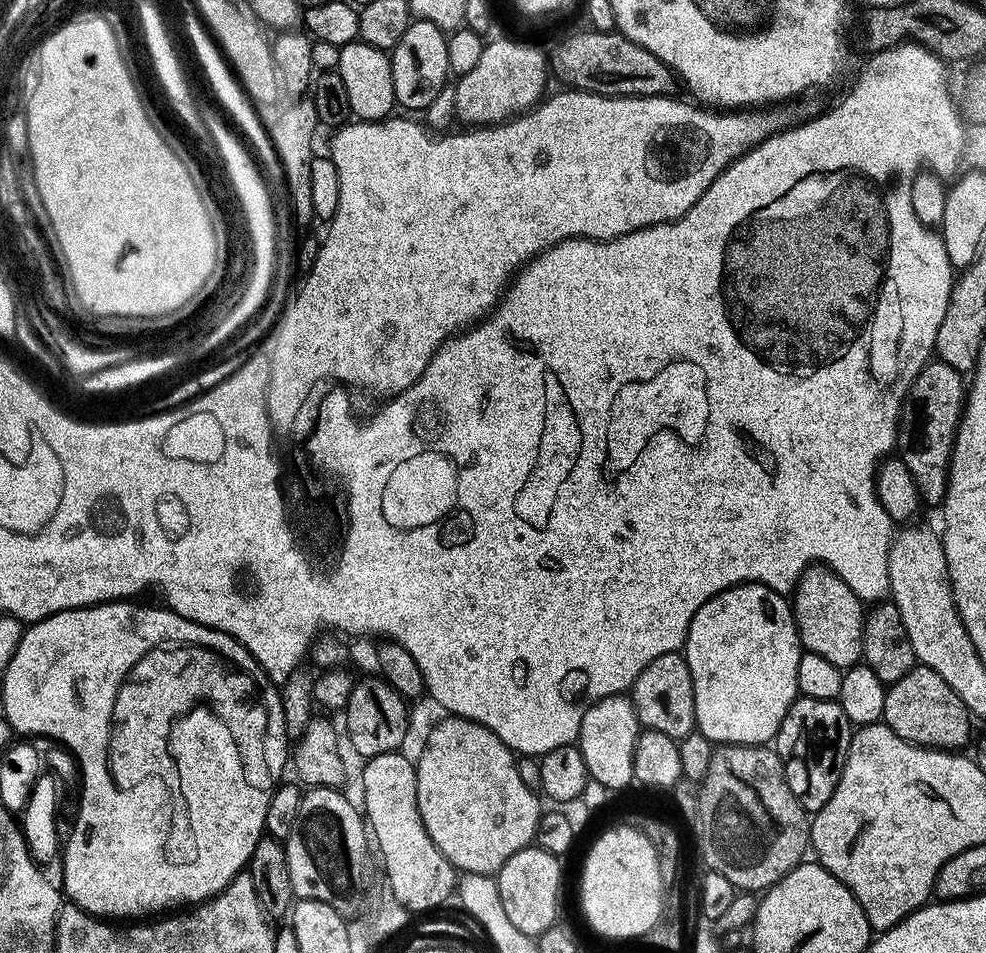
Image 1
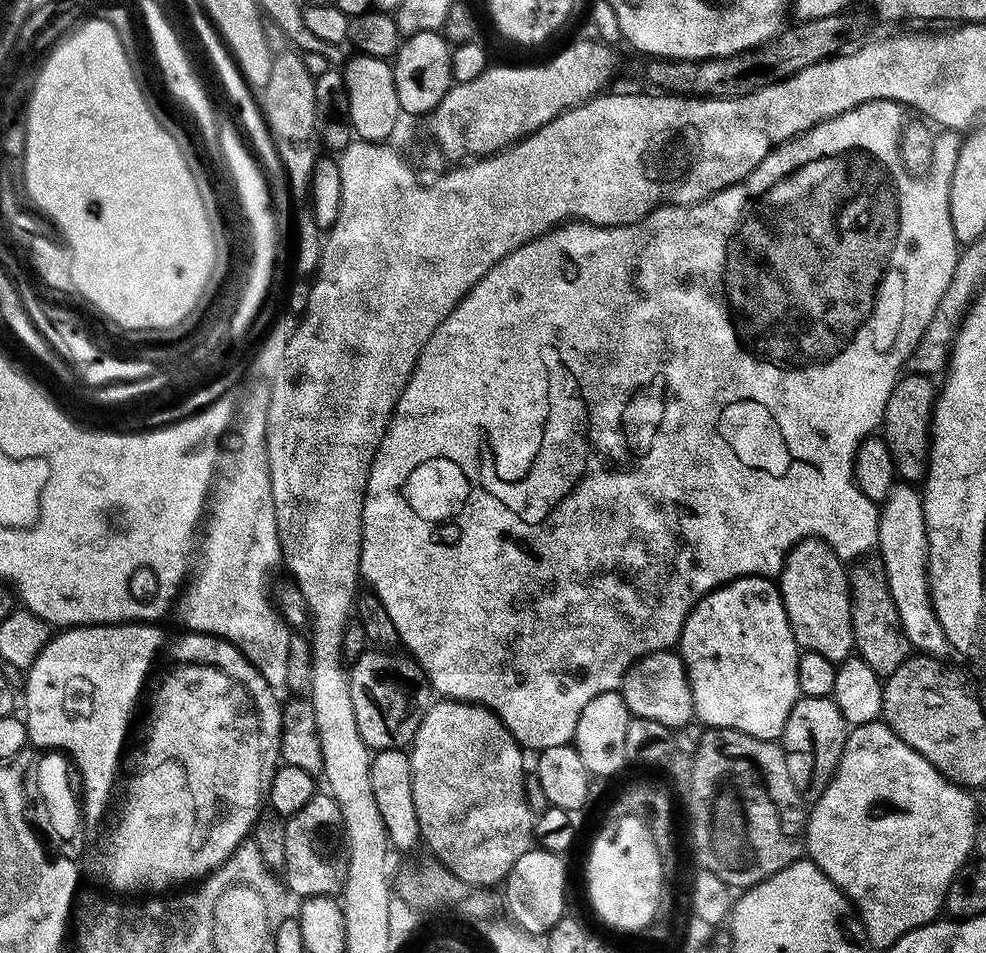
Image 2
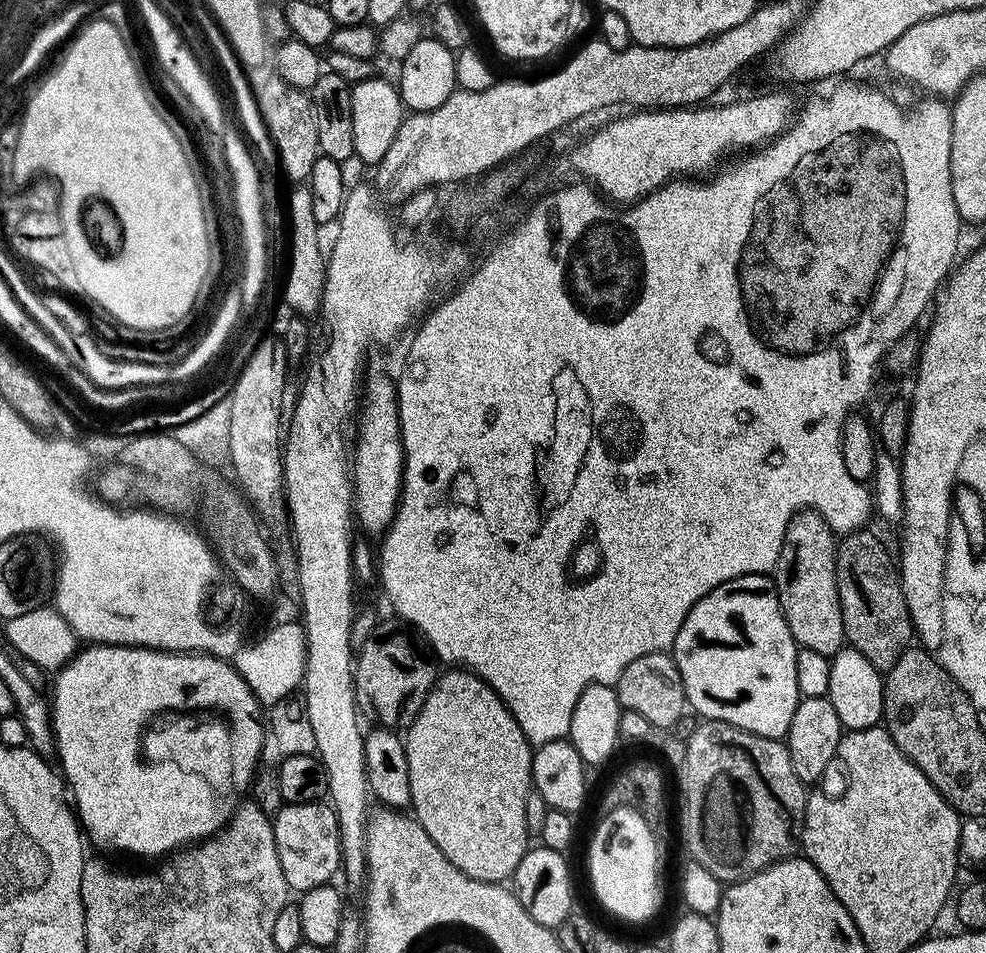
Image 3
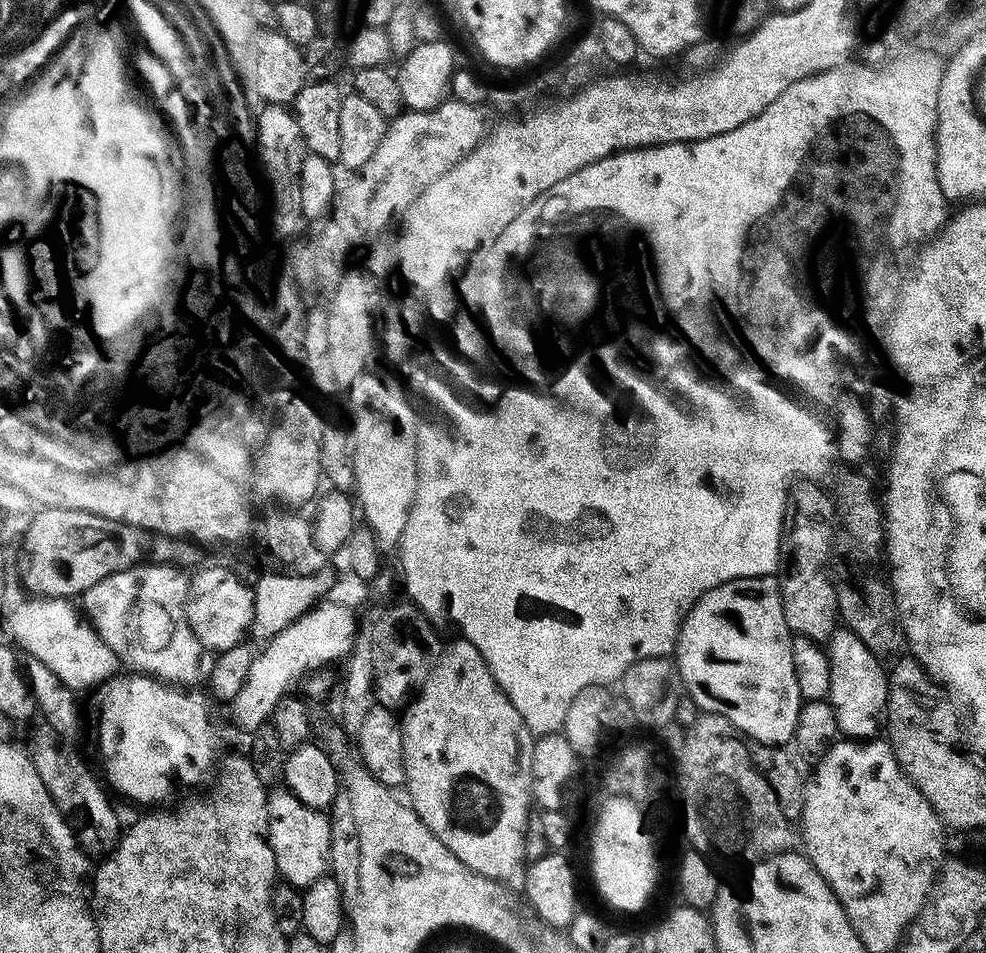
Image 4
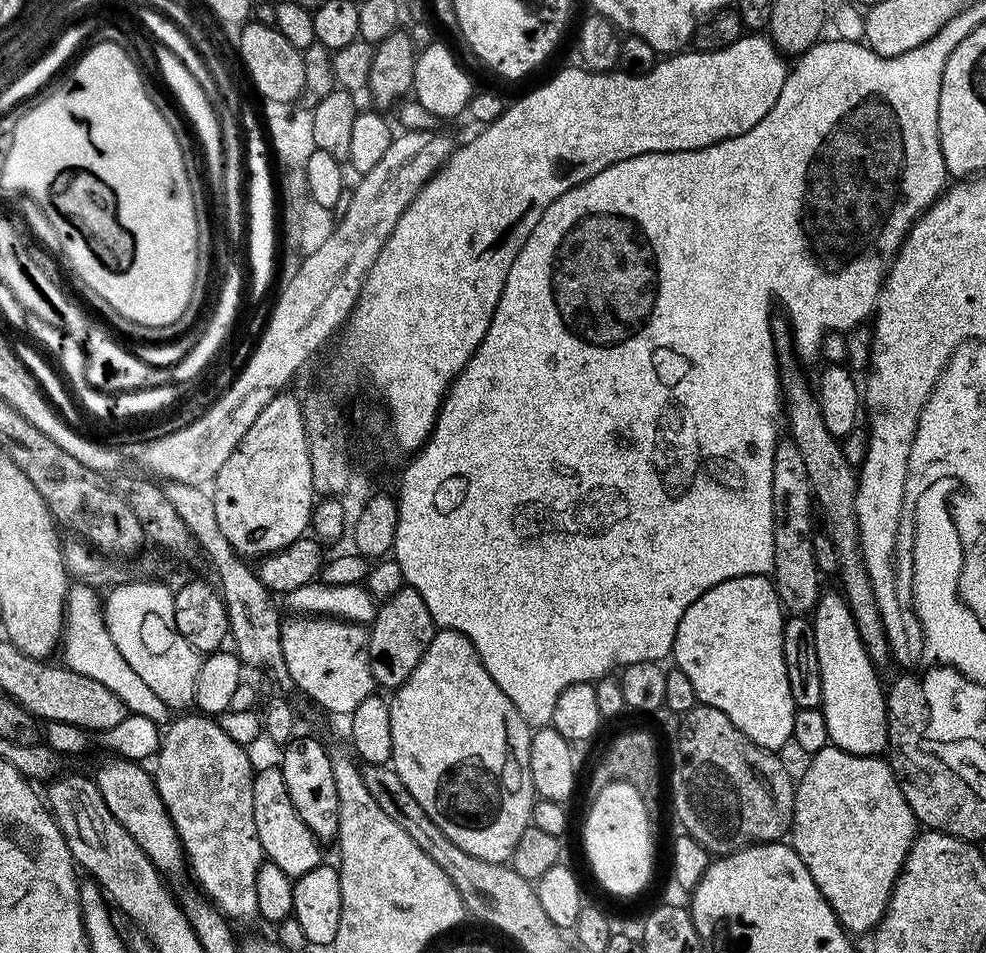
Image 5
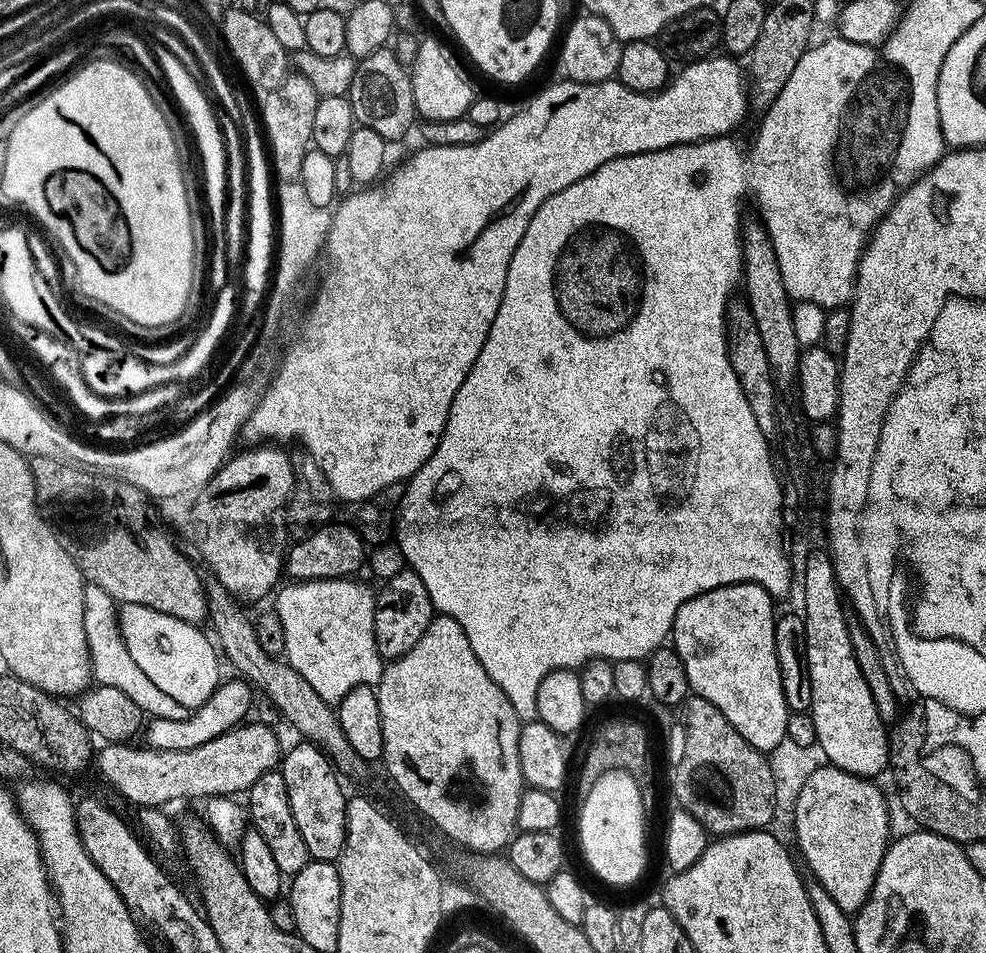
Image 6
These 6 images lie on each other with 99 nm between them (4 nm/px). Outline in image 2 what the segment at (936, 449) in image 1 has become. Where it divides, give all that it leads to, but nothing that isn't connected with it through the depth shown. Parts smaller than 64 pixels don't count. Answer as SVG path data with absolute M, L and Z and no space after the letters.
M904 374L897 380L886 402L882 435L892 455L892 467L901 481L919 485L928 473L928 446L932 426L932 407L936 405L937 385L933 377Z

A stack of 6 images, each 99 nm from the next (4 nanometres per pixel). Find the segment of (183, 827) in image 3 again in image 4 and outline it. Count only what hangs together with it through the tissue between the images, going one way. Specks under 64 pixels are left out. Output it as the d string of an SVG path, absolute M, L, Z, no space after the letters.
M117 674L111 679L104 680L99 685L98 691L100 693L96 696L96 704L100 707L100 717L96 720L96 744L100 747L100 764L104 767L103 779L106 781L107 787L111 789L113 793L121 792L121 794L134 801L142 804L152 804L154 802L162 801L170 790L170 777L174 776L178 778L184 784L198 784L211 770L212 766L215 767L216 750L218 748L217 740L210 736L210 730L212 728L212 716L208 713L209 697L203 692L188 692L192 690L185 690L180 686L173 686L164 683L163 680L157 680L155 676L145 676L143 674Z

